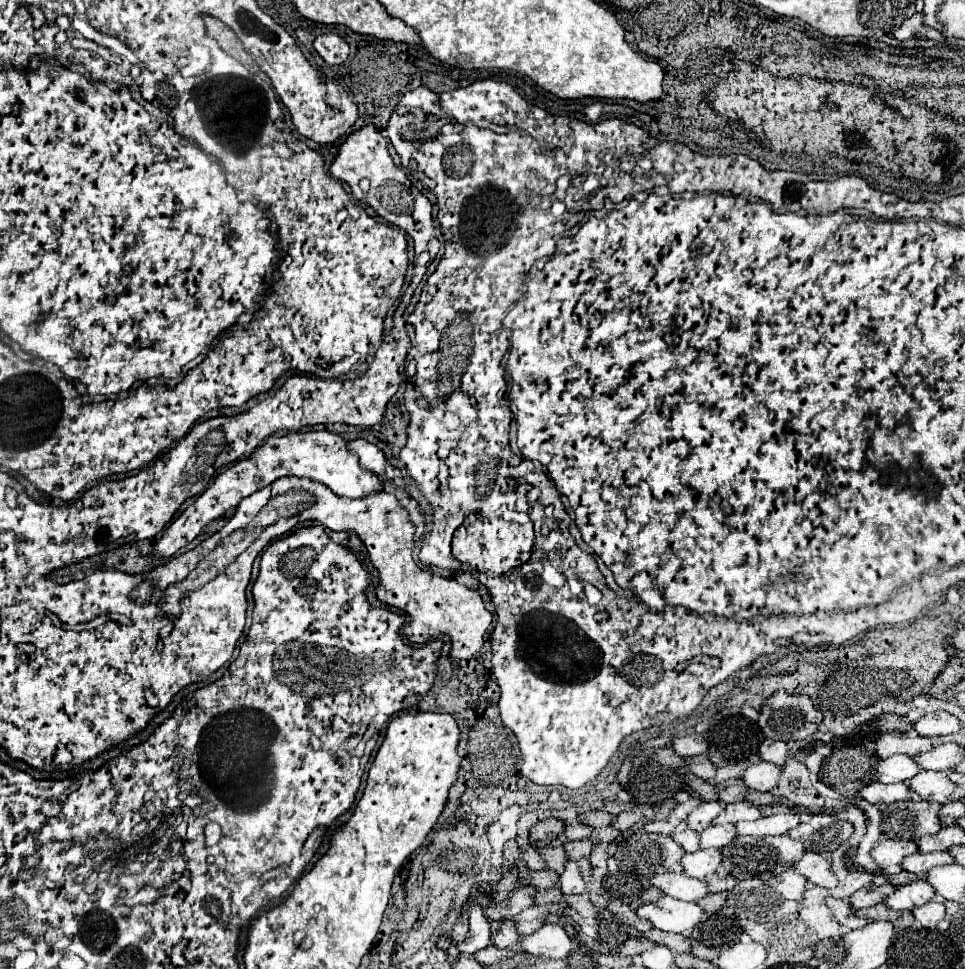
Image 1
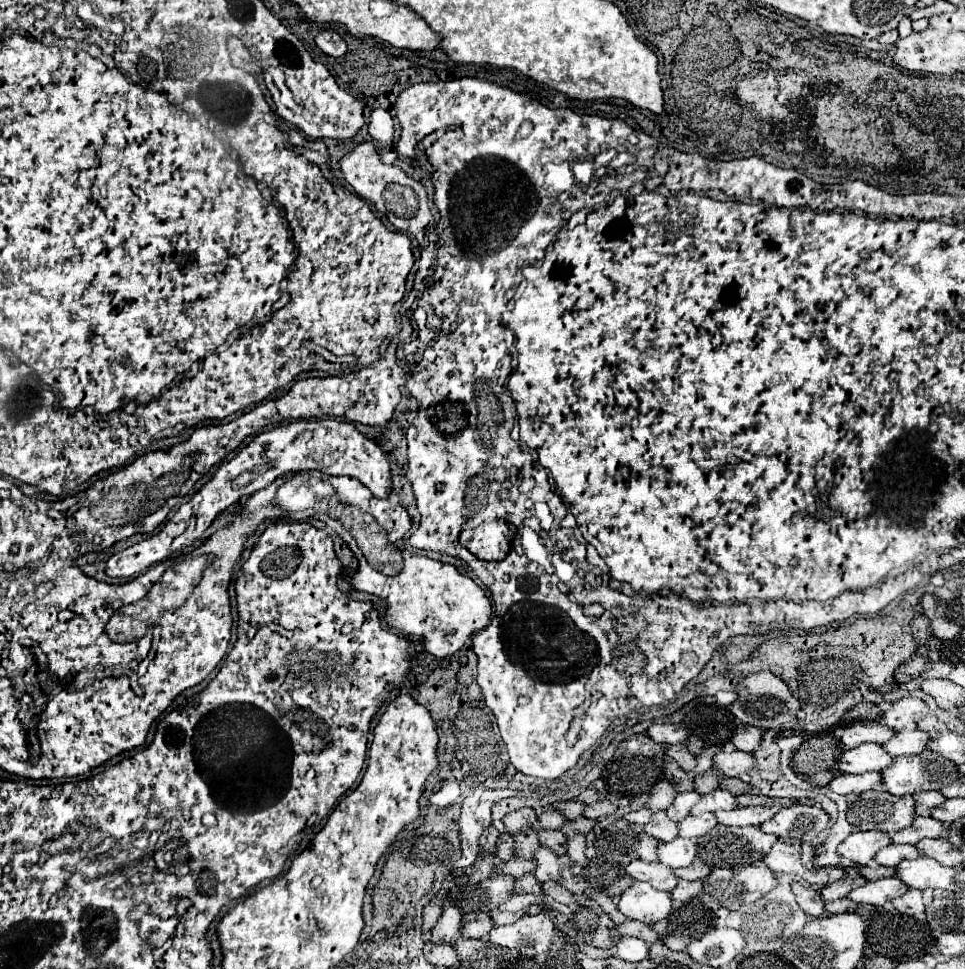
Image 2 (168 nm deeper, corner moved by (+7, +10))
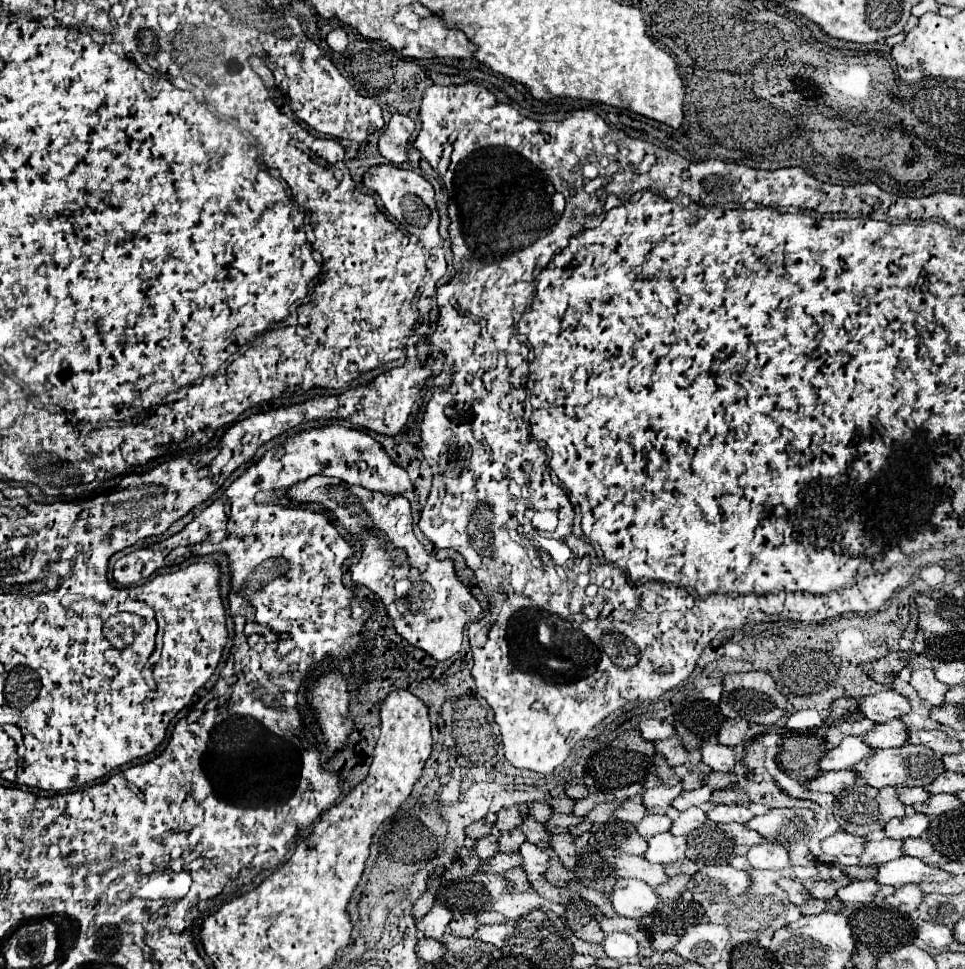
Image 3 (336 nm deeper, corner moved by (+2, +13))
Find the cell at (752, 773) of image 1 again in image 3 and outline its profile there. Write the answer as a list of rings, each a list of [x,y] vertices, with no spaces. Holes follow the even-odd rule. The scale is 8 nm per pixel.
[[[704,742],[700,750],[702,750],[702,762],[708,764],[712,770],[718,770],[718,772],[732,772],[734,770],[736,754],[730,746]]]

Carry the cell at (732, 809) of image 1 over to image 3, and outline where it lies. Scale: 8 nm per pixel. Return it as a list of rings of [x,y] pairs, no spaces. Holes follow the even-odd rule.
[[[702,786],[698,790],[686,790],[682,792],[676,802],[674,802],[674,808],[676,810],[688,810],[690,806],[700,806],[700,804],[708,804],[712,800],[712,794],[714,790],[710,786]]]

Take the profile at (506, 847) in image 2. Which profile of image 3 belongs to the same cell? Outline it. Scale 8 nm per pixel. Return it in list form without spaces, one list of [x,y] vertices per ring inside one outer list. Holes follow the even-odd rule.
[[[490,834],[490,836],[484,836],[476,842],[476,854],[482,858],[482,860],[490,860],[496,852],[498,852],[498,836],[496,834]]]

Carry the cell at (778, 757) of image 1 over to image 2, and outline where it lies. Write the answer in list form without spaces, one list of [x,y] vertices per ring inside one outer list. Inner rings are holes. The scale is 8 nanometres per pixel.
[[[749,725],[739,727],[739,729],[735,731],[735,735],[731,737],[731,743],[733,743],[739,751],[751,753],[751,751],[755,751],[755,749],[759,747],[759,743],[761,743],[761,731],[759,731],[757,727],[749,727]]]

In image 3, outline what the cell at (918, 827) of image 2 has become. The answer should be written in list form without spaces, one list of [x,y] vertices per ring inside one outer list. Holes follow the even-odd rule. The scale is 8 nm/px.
[[[908,814],[902,820],[892,820],[886,824],[884,832],[888,838],[922,838],[926,836],[930,826],[930,818],[926,814]]]

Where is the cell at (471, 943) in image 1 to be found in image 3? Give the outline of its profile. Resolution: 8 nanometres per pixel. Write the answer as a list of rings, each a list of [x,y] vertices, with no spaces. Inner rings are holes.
[[[434,904],[432,910],[422,920],[416,920],[416,926],[424,936],[440,940],[448,932],[450,920],[452,920],[452,912],[442,904]]]

